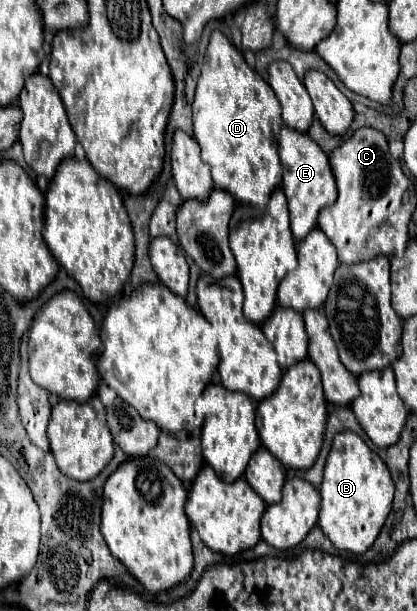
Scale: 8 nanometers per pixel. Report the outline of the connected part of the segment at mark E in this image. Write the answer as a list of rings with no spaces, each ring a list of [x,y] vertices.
[[[283,127],[279,133],[279,157],[283,163],[283,193],[289,203],[289,219],[291,219],[291,233],[297,241],[305,239],[305,235],[317,227],[317,215],[323,207],[333,205],[337,199],[335,177],[329,165],[329,157],[323,149],[301,131],[293,131]]]

